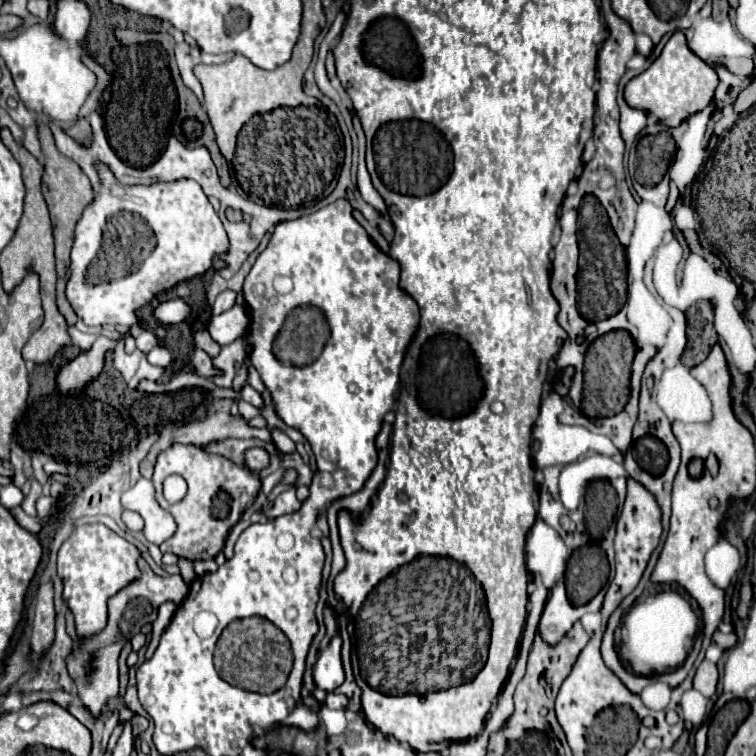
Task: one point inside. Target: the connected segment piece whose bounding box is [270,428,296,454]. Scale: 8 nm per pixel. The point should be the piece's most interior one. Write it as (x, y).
(283, 442)

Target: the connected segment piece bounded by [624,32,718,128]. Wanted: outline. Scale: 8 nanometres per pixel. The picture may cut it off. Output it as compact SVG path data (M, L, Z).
M674 32L672 38L666 42L662 54L654 60L654 64L626 84L624 96L632 108L650 112L660 122L674 128L688 116L704 110L714 98L716 86L716 72L686 46L686 38L682 32Z

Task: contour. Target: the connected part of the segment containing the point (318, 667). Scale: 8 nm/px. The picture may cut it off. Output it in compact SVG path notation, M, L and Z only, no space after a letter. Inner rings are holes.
M336 635L330 640L328 648L318 656L318 662L314 664L314 682L318 688L326 692L332 692L344 680L340 650L342 650L342 640Z

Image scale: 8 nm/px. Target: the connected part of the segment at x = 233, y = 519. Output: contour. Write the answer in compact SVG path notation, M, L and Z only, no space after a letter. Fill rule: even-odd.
M174 444L158 456L156 472L152 478L154 488L156 488L156 500L160 506L170 510L170 514L174 516L174 520L178 524L176 534L160 546L162 552L172 552L178 558L186 558L186 560L200 560L200 558L210 560L222 550L228 528L232 528L243 514L240 504L252 504L260 490L260 478L254 476L252 470L264 468L268 464L268 454L262 448L252 448L246 452L246 464L250 470L238 468L234 462L230 462L222 456L214 456L196 446L184 446L184 444ZM170 474L180 474L188 482L188 494L184 496L184 500L180 500L178 504L168 508L168 502L162 496L162 482ZM220 492L226 492L232 498L230 512L234 512L234 516L230 516L230 514L226 518L212 516L210 500L212 500L212 496L216 496Z

